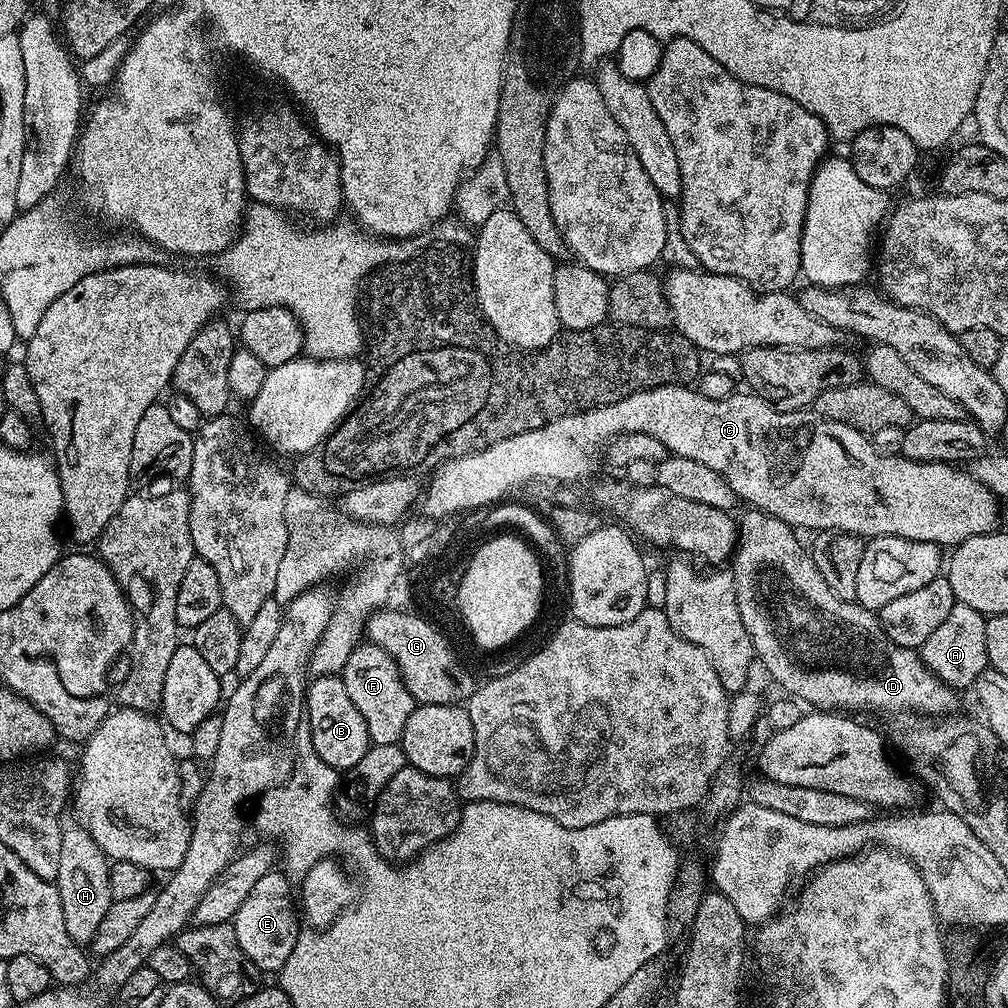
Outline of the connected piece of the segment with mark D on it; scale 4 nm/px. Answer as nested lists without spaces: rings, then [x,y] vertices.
[[[748,510],[744,517],[738,520],[738,551],[730,564],[730,571],[736,583],[736,601],[738,602],[738,614],[742,614],[742,626],[746,626],[746,634],[750,634],[750,642],[756,651],[755,659],[764,663],[764,668],[785,688],[789,697],[803,702],[816,710],[839,710],[844,714],[860,714],[869,708],[872,712],[900,712],[896,714],[915,714],[925,718],[943,718],[951,716],[957,711],[956,696],[957,689],[943,684],[937,676],[929,672],[924,661],[920,659],[920,653],[915,648],[903,648],[888,640],[884,627],[880,624],[879,615],[873,609],[864,608],[861,604],[850,600],[840,600],[830,586],[826,586],[826,578],[818,574],[816,563],[811,551],[800,545],[797,529],[792,528],[786,522],[774,518],[770,514],[759,510]]]

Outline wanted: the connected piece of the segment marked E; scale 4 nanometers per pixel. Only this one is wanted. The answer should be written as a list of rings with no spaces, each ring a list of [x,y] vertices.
[[[283,871],[267,872],[262,878],[258,878],[257,883],[250,890],[249,897],[242,902],[238,914],[232,921],[243,953],[254,962],[256,968],[266,974],[277,973],[286,964],[300,933],[298,912],[297,909],[295,912],[292,904],[294,892],[293,889],[291,892],[289,883],[291,881]]]

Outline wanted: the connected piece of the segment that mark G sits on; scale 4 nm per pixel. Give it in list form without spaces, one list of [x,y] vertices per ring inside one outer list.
[[[409,610],[388,611],[374,612],[368,617],[366,636],[371,643],[387,650],[390,658],[394,658],[406,690],[410,690],[416,703],[463,705],[467,702],[474,694],[472,682],[468,679],[468,674],[461,671],[461,668],[457,667],[456,661],[452,660],[448,648],[445,648],[444,640],[433,631],[433,628],[429,628],[428,624],[421,623],[421,619],[413,619]]]

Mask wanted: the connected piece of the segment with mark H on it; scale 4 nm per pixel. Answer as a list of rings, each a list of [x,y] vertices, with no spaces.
[[[76,824],[63,825],[62,854],[58,854],[58,874],[54,883],[62,898],[62,915],[70,938],[75,944],[88,946],[113,902],[108,873],[110,861],[98,842],[88,835],[87,828]]]

